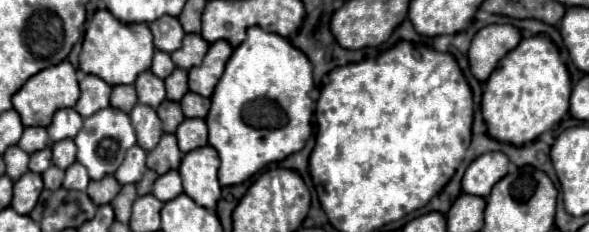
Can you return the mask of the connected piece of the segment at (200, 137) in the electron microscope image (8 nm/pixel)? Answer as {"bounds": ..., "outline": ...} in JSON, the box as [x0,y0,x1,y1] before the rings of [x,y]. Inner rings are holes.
{"bounds":[176,119,208,153],"outline":[[[184,119],[180,127],[176,129],[176,139],[178,139],[178,147],[182,153],[208,145],[206,135],[208,135],[208,129],[206,129],[204,119]]]}

